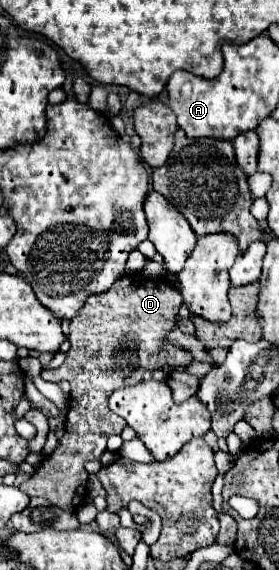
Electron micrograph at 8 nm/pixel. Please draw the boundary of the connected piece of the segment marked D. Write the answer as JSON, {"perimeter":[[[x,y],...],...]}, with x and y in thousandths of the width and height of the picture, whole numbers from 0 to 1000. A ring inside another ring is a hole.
{"perimeter":[[[441,482],[391,511],[312,525],[305,539],[247,570],[254,612],[233,637],[204,647],[147,651],[161,668],[233,665],[254,672],[233,763],[190,798],[161,802],[133,830],[68,854],[75,861],[104,872],[154,872],[262,900],[305,882],[319,837],[297,819],[305,809],[362,805],[384,791],[384,767],[405,760],[427,763],[455,749],[448,735],[412,728],[384,711],[398,686],[498,672],[513,651],[584,647],[584,640],[649,644],[692,633],[677,616],[599,602],[649,532],[649,514],[606,493],[527,489],[513,482]]]}

